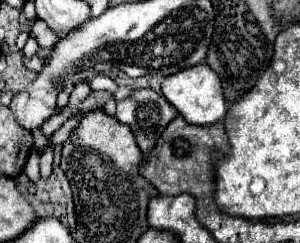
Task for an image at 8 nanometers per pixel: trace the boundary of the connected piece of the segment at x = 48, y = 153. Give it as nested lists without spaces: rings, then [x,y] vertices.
[[[54,147],[45,149],[41,153],[41,177],[47,179],[51,175],[51,167],[53,167],[54,160]]]

